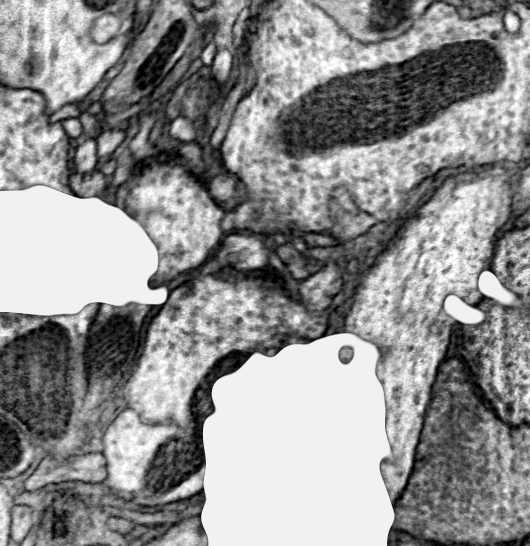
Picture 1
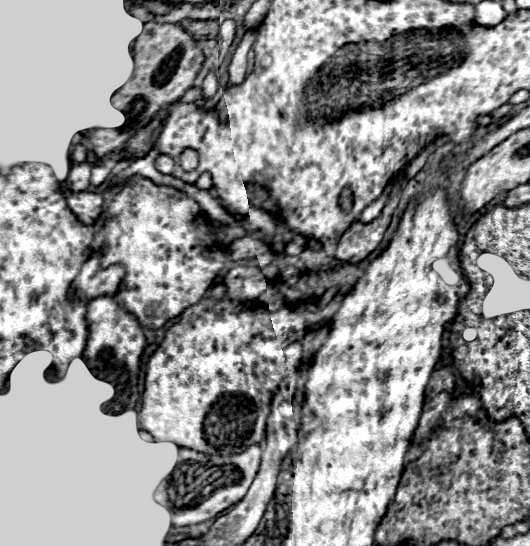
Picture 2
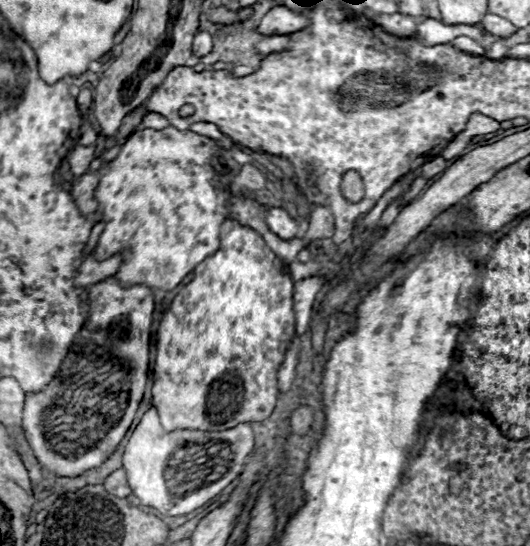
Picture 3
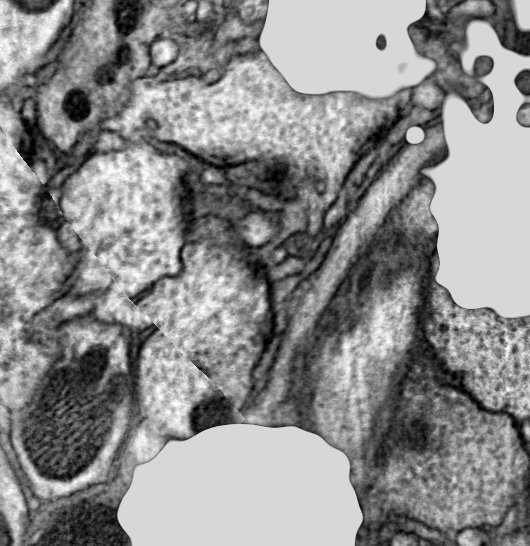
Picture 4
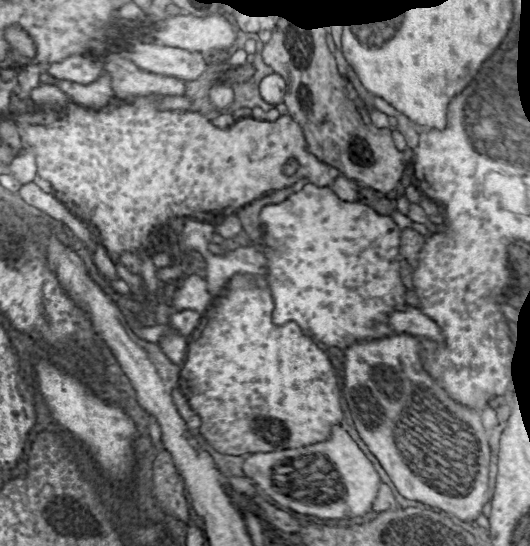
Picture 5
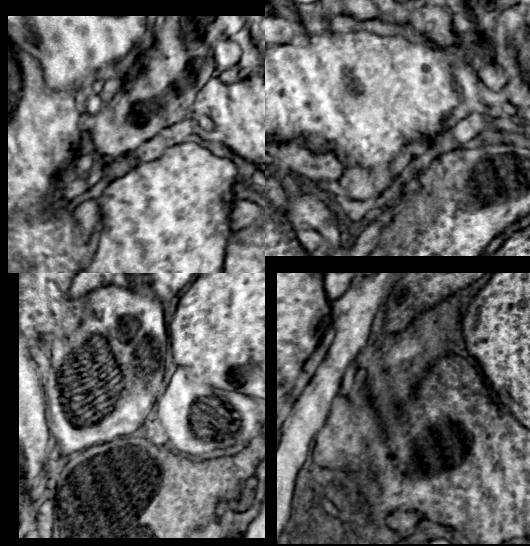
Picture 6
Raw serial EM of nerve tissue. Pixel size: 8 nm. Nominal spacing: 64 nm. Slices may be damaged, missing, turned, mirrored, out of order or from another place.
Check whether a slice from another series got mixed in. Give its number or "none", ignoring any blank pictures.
none

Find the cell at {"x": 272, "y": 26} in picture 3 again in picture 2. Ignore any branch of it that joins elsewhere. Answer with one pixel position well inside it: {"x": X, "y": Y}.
{"x": 259, "y": 11}

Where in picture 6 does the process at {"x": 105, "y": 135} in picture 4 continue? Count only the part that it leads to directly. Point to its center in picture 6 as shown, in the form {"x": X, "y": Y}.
{"x": 150, "y": 151}

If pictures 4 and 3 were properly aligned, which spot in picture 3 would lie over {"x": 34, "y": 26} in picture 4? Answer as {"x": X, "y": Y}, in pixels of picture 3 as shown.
{"x": 102, "y": 12}

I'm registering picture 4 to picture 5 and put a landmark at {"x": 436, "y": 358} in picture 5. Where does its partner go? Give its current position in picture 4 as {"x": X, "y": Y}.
{"x": 37, "y": 348}

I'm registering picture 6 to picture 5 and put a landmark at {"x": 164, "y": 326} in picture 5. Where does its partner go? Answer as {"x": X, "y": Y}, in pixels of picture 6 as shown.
{"x": 334, "y": 247}

